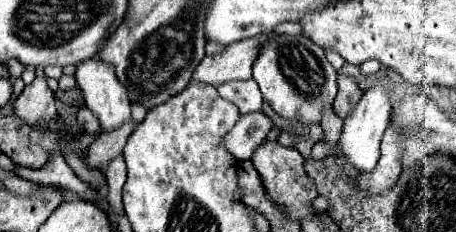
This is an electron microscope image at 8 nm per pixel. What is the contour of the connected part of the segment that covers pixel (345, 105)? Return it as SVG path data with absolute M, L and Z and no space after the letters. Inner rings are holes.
M338 76L338 96L336 96L336 114L340 118L348 116L348 112L356 106L356 100L360 100L362 90L358 88L356 80L352 76Z

